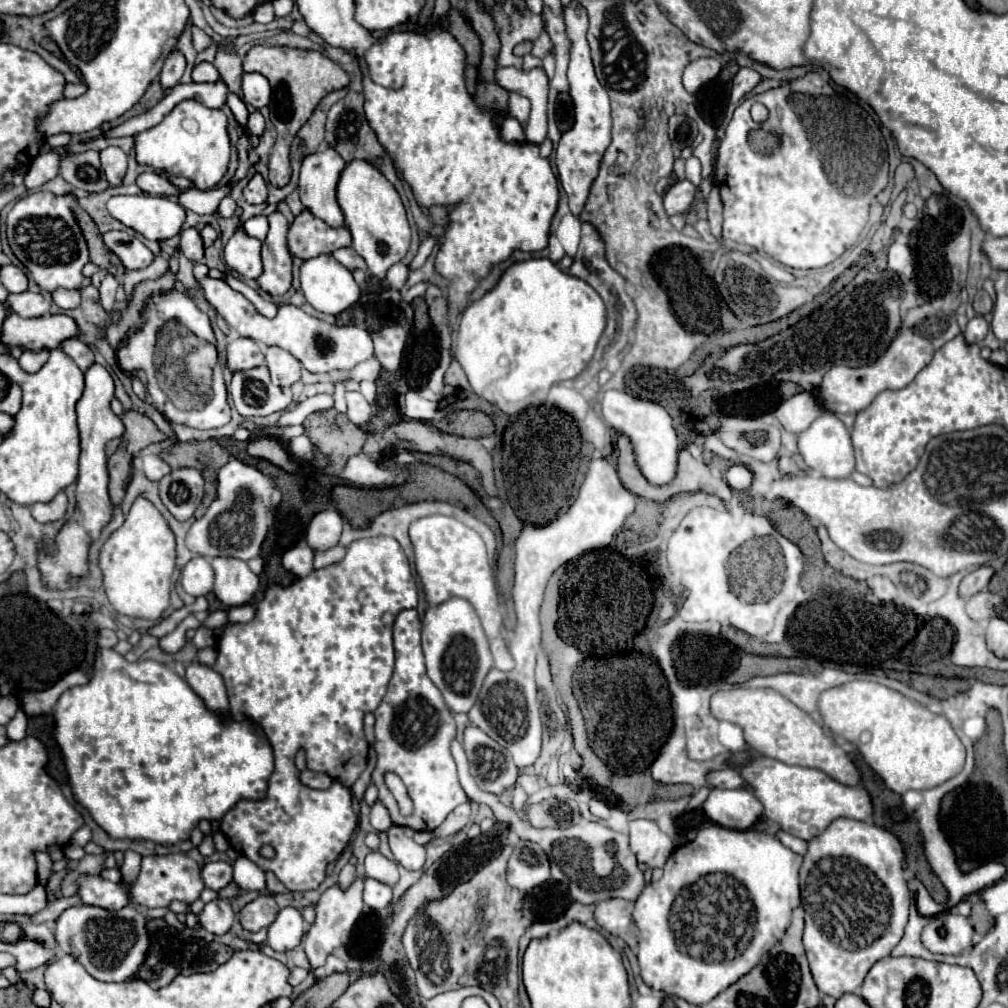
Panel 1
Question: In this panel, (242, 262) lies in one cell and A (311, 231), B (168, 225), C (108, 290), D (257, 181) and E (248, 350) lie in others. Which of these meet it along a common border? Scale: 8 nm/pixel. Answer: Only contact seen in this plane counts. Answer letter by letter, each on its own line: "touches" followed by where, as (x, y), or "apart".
A: apart
B: apart
C: apart
D: apart
E: apart

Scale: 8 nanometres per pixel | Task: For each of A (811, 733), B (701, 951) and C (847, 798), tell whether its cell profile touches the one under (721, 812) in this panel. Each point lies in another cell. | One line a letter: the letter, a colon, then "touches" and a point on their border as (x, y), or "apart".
A: apart
B: touches (728, 827)
C: touches (757, 799)

